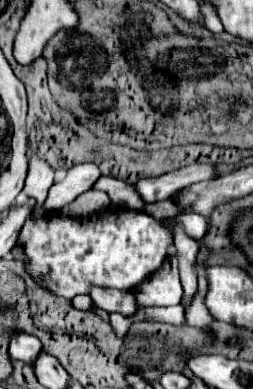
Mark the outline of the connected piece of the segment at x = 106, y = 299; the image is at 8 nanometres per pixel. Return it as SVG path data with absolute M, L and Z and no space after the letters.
M91 287L89 297L93 299L95 307L107 311L107 313L123 313L123 315L133 315L139 307L135 305L135 297L131 291L117 291L117 289L107 289L107 287Z

